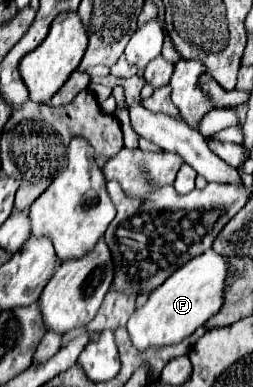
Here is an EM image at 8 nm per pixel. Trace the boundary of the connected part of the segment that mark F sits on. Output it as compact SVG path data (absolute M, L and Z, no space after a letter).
M206 250L204 254L186 262L148 296L144 306L132 312L126 324L132 346L140 352L146 352L148 348L162 348L188 338L196 328L200 328L208 318L212 318L216 310L220 310L224 296L224 280L226 262L214 250Z

